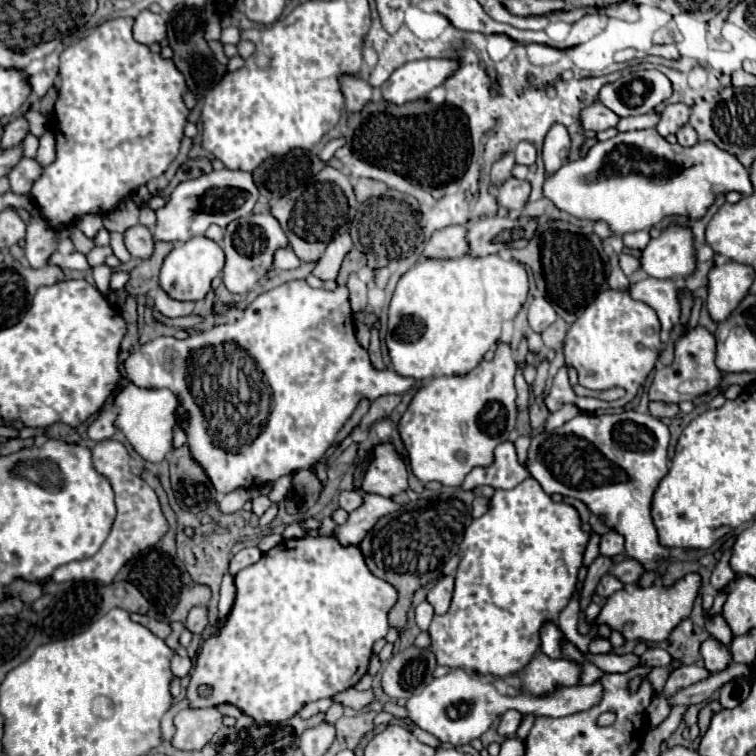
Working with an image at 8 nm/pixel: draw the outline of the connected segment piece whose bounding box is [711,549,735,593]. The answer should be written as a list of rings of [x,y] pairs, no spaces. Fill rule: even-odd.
[[[727,549],[727,551],[723,553],[723,557],[717,561],[717,565],[715,565],[713,573],[711,573],[711,587],[713,587],[717,593],[735,577],[735,571],[731,569],[729,559],[731,559],[731,549]]]

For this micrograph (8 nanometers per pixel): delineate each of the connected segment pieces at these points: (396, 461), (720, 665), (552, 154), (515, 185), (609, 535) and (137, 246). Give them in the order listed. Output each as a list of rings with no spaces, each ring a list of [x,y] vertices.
[[[391,443],[375,447],[375,459],[365,473],[361,489],[365,493],[375,493],[381,497],[395,497],[407,489],[405,463]]]
[[[707,637],[703,643],[701,643],[701,657],[705,661],[705,667],[711,671],[711,673],[717,673],[717,671],[723,671],[729,661],[731,661],[731,653],[725,645],[721,645],[717,639],[713,637]]]
[[[553,125],[543,145],[543,161],[547,173],[555,173],[565,163],[565,159],[569,157],[569,149],[571,149],[571,139],[567,129],[563,125]]]
[[[511,177],[509,181],[505,181],[505,185],[501,185],[499,195],[497,195],[497,203],[505,209],[523,209],[529,199],[529,193],[531,193],[529,181]]]
[[[607,531],[605,535],[601,535],[601,545],[599,545],[601,555],[605,557],[615,557],[619,553],[623,553],[623,537],[617,531]]]
[[[133,225],[133,227],[125,229],[123,239],[125,239],[125,247],[131,253],[131,257],[147,259],[155,245],[153,235],[149,233],[149,229],[145,225]]]

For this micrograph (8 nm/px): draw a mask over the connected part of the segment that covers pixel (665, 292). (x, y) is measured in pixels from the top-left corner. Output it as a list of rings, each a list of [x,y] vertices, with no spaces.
[[[647,277],[647,279],[631,285],[629,293],[635,299],[647,303],[649,307],[653,307],[657,311],[657,317],[665,331],[669,331],[669,323],[673,329],[673,325],[679,321],[679,315],[681,315],[681,305],[679,305],[679,297],[677,297],[679,287],[673,281]]]

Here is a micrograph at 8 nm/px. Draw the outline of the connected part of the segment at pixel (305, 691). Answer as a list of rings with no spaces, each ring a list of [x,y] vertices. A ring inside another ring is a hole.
[[[333,535],[279,543],[255,565],[243,569],[235,577],[235,587],[237,597],[225,625],[199,649],[187,697],[197,707],[233,703],[261,723],[287,721],[305,703],[353,687],[367,673],[373,643],[387,635],[387,613],[397,601],[393,585],[369,573],[359,547],[341,547]],[[201,685],[211,687],[207,697],[199,695]]]

